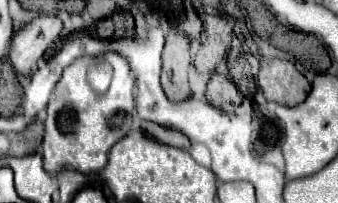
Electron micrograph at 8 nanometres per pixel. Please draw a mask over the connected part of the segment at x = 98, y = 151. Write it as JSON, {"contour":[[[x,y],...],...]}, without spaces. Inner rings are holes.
{"contour":[[[108,52],[108,62],[114,68],[114,78],[106,94],[96,96],[88,82],[86,82],[86,64],[84,58],[78,58],[70,64],[60,82],[54,88],[54,94],[48,102],[48,116],[46,116],[46,130],[44,130],[44,144],[42,144],[42,158],[44,170],[58,172],[60,168],[72,168],[84,174],[98,172],[106,166],[110,148],[128,134],[132,126],[132,114],[136,110],[134,102],[134,86],[136,80],[132,78],[132,70],[128,60],[122,54]],[[66,116],[66,120],[62,120]]]}

